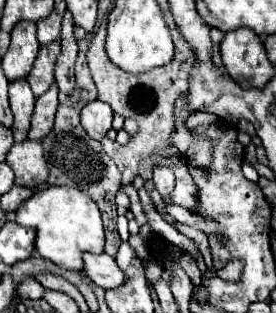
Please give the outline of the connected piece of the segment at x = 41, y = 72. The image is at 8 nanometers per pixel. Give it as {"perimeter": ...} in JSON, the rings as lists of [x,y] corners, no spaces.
{"perimeter":[[[53,41],[49,45],[43,45],[39,49],[39,55],[35,59],[35,65],[27,77],[35,97],[43,95],[53,83],[55,83],[55,77],[53,77],[53,67],[55,67],[55,61],[57,61],[57,55],[61,53],[61,45],[59,41]]]}

